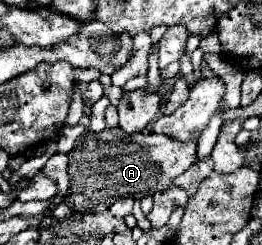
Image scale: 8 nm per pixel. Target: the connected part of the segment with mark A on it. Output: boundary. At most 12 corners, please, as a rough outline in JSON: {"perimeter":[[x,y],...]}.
{"perimeter":[[85,131],[69,153],[65,203],[103,213],[113,199],[167,191],[197,161],[177,141]]}

